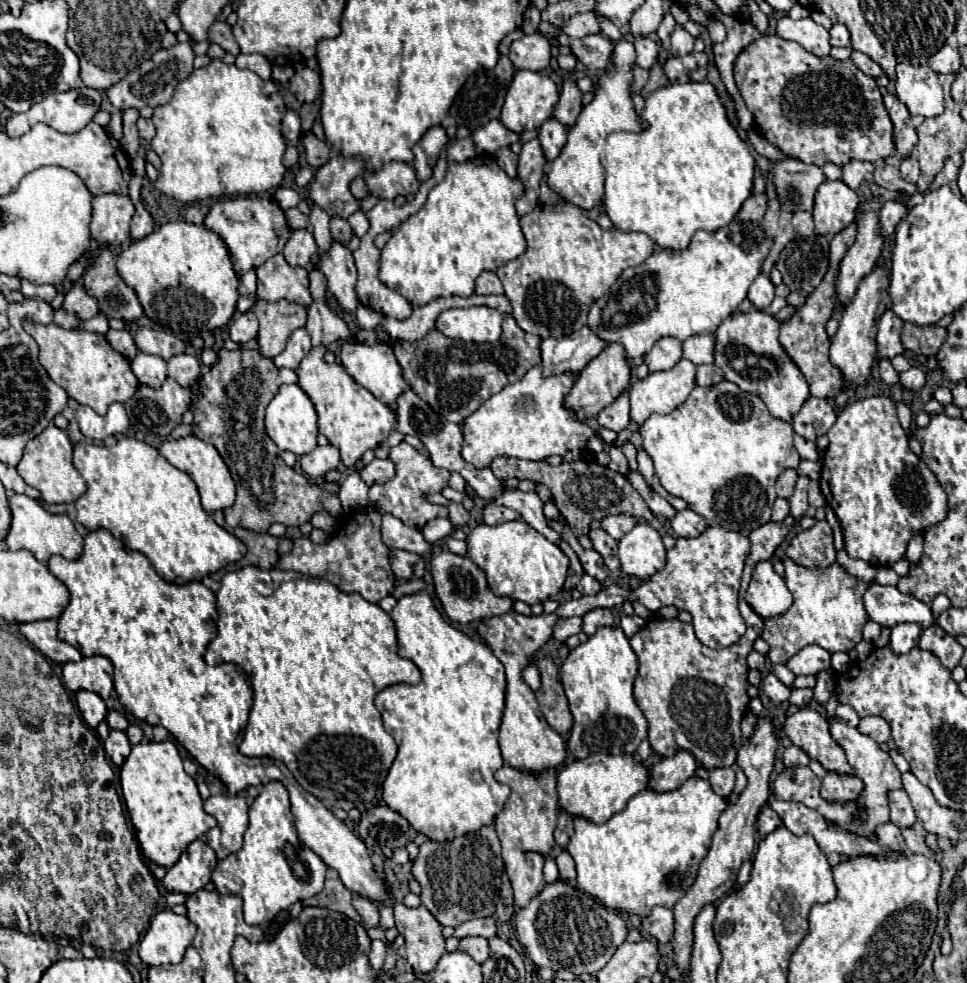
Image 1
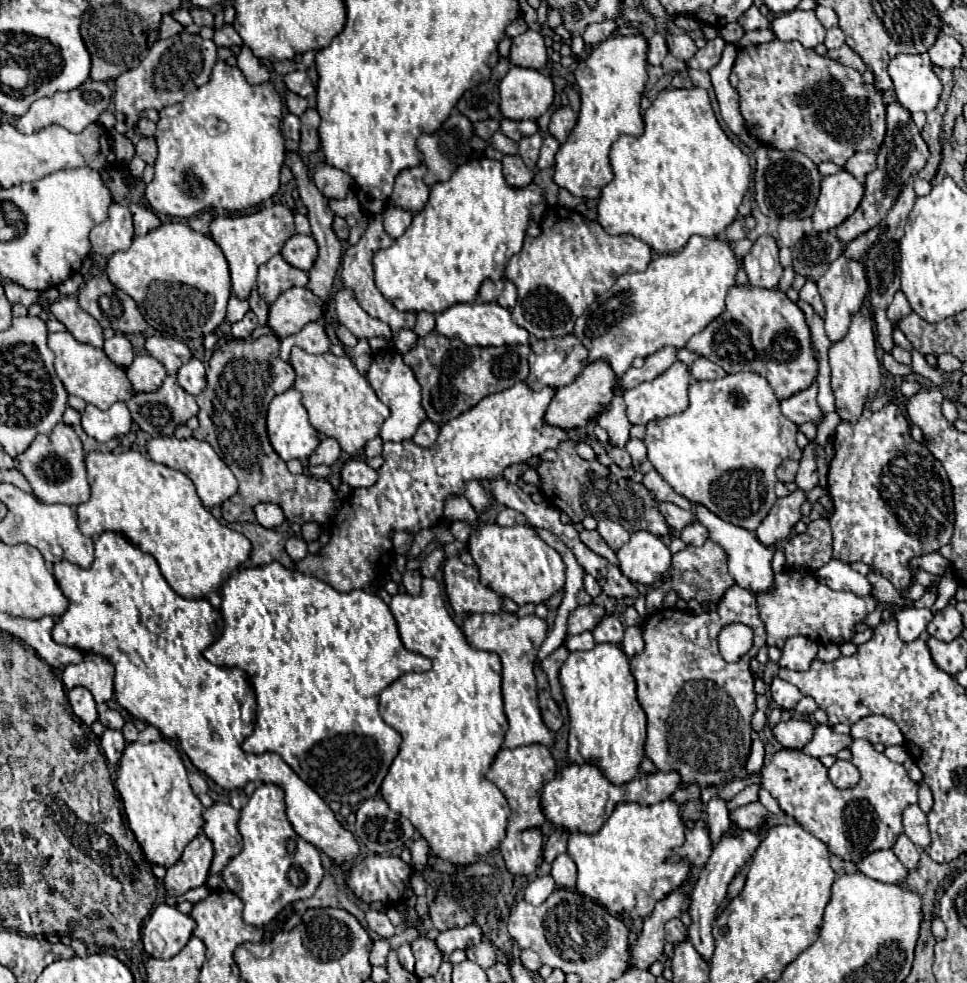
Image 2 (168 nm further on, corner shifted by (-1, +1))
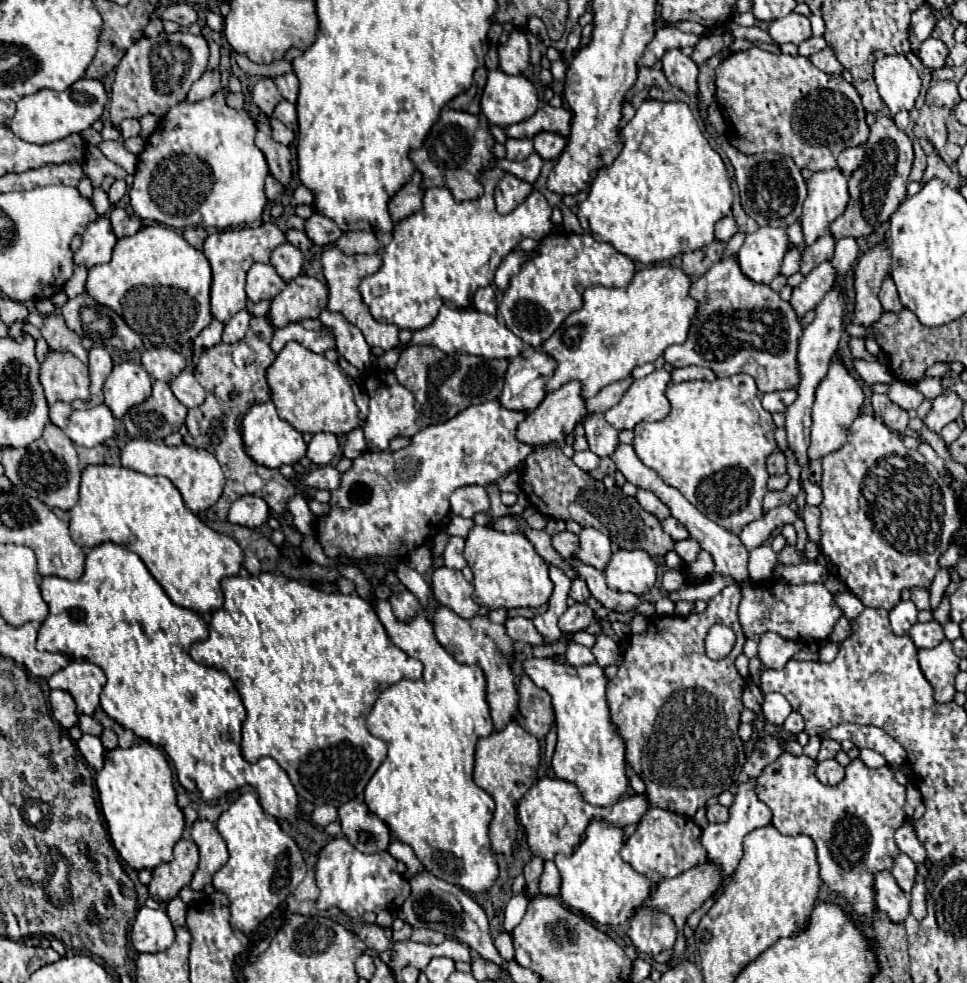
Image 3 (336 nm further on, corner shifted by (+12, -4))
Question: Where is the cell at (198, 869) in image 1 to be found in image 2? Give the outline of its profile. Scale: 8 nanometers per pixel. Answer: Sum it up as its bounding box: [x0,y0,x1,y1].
[164,831,212,897]

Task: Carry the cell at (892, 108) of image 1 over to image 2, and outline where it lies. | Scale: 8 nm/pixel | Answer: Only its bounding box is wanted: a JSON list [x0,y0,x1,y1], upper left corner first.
[838,103,930,243]

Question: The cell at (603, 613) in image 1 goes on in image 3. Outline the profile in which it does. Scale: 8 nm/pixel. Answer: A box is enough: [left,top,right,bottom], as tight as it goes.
[591,634,619,668]

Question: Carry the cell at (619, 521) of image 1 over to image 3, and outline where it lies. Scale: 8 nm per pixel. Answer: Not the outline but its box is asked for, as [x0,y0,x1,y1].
[575,528,611,570]

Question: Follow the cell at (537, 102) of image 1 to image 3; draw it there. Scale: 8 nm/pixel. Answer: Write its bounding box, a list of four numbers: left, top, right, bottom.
[481,70,537,128]

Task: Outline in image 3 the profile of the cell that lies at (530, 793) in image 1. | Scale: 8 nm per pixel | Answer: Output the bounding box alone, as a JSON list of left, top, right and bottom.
[475,722,541,822]

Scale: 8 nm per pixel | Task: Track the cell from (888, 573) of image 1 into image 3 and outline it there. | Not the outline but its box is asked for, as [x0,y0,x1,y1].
[911,588,931,610]

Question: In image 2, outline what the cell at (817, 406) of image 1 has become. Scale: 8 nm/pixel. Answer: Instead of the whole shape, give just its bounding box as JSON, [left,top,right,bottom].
[780,383,822,425]

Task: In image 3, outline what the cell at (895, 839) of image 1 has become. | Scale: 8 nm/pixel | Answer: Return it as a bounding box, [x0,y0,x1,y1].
[891,854,917,894]

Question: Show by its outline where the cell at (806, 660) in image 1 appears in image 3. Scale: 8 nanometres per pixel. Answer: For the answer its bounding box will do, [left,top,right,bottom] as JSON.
[759,632,799,670]

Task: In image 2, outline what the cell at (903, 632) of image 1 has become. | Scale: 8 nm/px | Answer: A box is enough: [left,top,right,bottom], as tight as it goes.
[894,607,932,641]

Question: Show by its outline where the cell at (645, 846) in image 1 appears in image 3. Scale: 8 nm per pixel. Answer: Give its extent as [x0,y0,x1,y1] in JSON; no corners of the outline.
[555,820,651,924]

